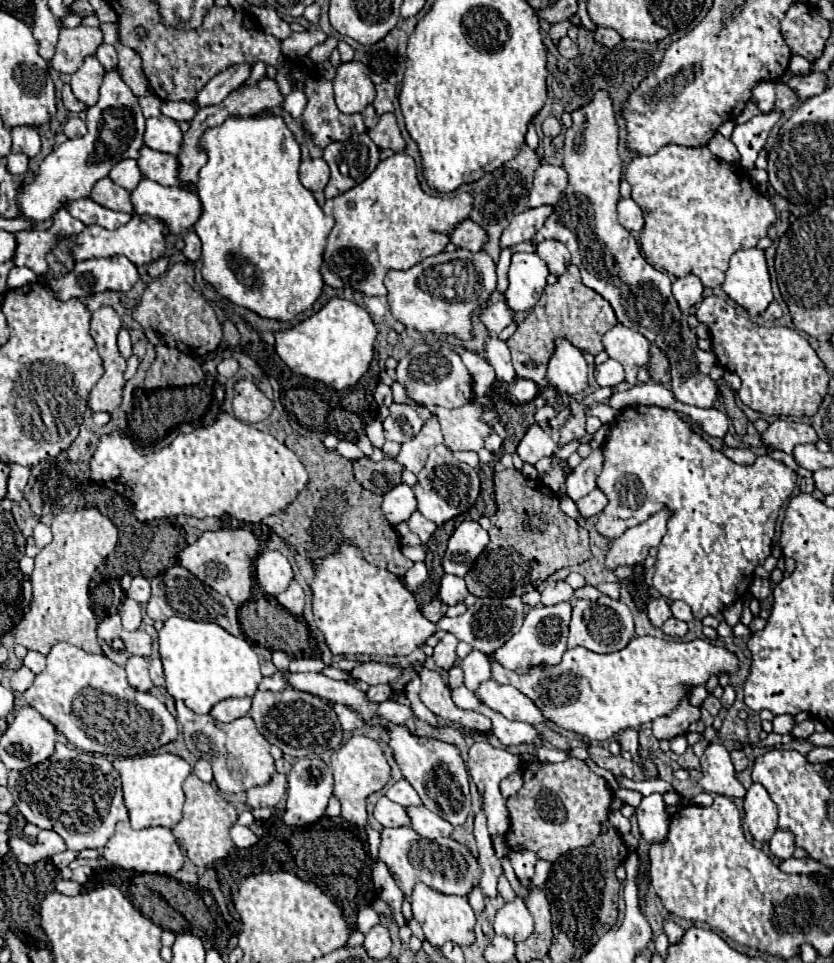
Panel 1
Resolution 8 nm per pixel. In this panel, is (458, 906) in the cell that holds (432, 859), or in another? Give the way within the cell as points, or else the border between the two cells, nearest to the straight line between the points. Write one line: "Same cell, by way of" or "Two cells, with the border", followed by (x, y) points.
Two cells, with the border (408, 897), (418, 882), (423, 882), (426, 886), (442, 892), (442, 894), (467, 897)

